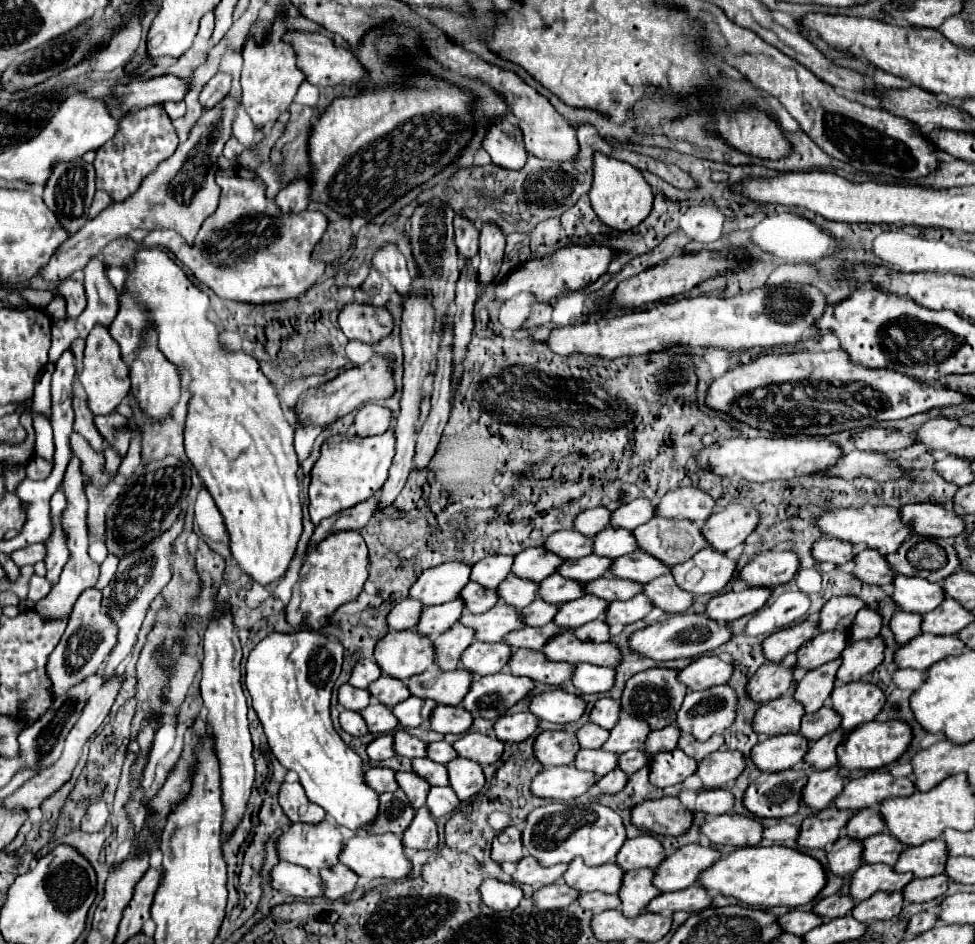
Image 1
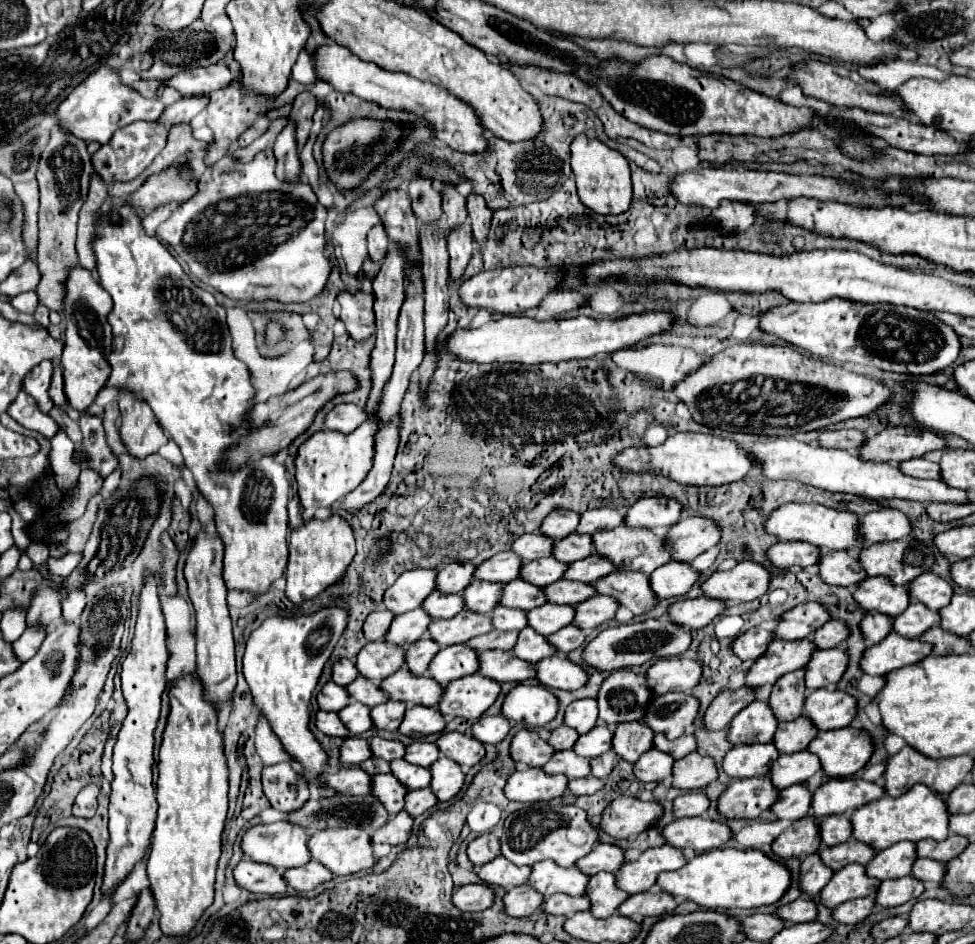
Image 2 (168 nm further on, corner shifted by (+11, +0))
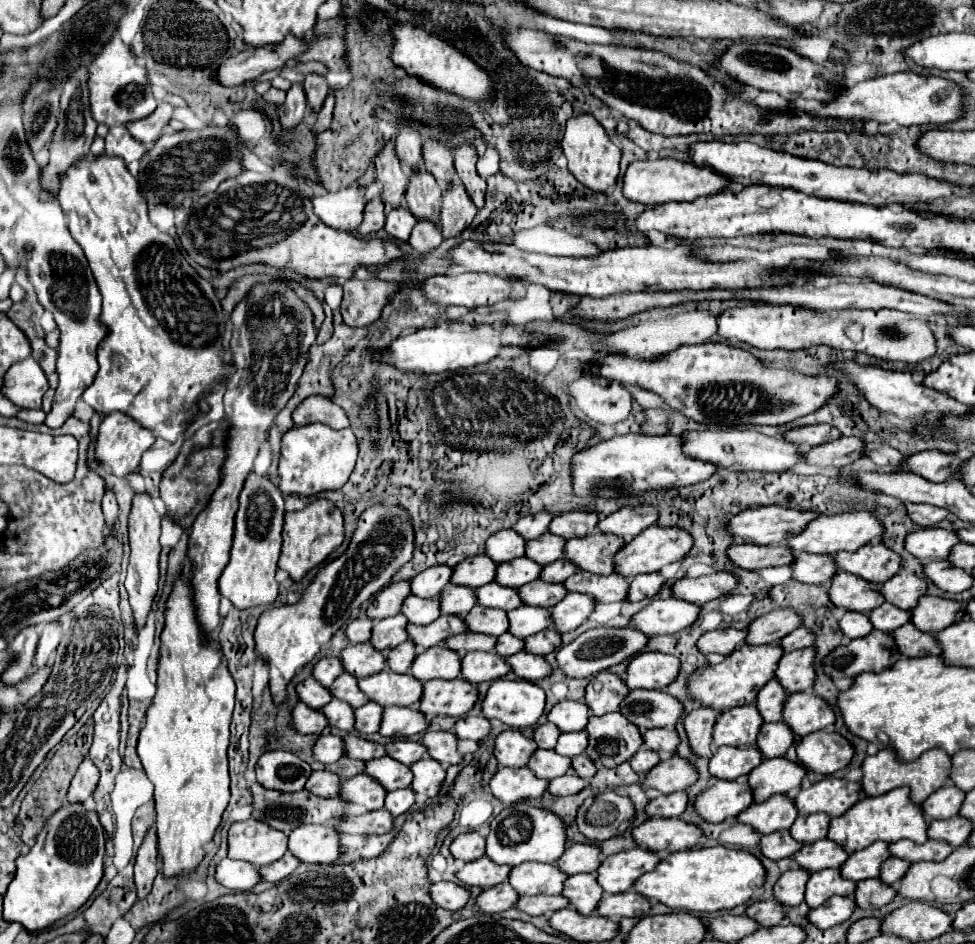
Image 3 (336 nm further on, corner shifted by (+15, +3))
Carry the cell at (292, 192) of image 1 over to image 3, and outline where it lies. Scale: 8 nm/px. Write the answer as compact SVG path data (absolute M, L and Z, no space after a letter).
M294 84L286 94L286 102L284 102L282 110L278 110L278 122L280 122L282 132L292 132L302 122L304 110L306 110L304 90L302 90L302 86Z

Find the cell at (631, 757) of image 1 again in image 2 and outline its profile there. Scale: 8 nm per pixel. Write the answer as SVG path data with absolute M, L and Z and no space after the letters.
M608 751L608 753L604 753L604 755L600 755L600 757L594 757L594 759L590 759L590 773L594 775L594 777L598 777L598 779L604 779L604 777L608 777L608 773L614 769L614 753L612 751Z

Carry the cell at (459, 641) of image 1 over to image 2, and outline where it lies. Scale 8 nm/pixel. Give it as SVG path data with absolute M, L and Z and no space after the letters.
M430 637L418 639L414 645L410 645L406 649L406 667L408 671L412 671L414 675L424 675L428 671L428 665L432 661L432 657L440 651L438 643L432 641Z

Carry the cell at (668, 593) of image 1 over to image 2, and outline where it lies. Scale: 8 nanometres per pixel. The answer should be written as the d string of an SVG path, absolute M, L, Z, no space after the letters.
M614 571L604 579L594 583L596 593L614 597L620 605L628 607L634 615L648 613L656 605L656 595L652 595L650 581L644 573L634 571Z

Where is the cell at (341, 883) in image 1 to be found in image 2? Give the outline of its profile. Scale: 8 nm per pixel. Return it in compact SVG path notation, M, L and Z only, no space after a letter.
M310 861L304 867L286 869L284 871L284 877L288 879L288 885L292 889L296 889L296 891L310 891L316 885L320 885L324 881L330 881L332 879L332 873L326 867L322 867L320 863Z

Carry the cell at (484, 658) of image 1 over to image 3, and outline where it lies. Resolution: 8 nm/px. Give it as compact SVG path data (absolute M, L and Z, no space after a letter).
M432 646L416 656L410 674L420 682L442 678L452 680L462 672L462 658L448 646Z

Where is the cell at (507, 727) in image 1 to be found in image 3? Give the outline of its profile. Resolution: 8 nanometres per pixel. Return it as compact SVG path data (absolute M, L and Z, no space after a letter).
M484 716L476 718L460 718L456 722L456 736L458 738L470 738L470 740L484 740L490 734L490 720Z

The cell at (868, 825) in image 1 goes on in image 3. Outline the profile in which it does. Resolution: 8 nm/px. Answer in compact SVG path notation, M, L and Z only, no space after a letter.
M820 812L820 814L798 816L796 822L792 824L790 832L792 832L792 838L796 838L798 842L812 844L816 840L826 838L828 826L830 826L830 816L826 816L824 812Z

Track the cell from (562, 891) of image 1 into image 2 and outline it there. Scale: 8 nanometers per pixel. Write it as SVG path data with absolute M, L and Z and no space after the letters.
M518 885L506 891L506 895L502 897L504 913L510 917L528 917L542 905L542 901L544 897L528 885Z

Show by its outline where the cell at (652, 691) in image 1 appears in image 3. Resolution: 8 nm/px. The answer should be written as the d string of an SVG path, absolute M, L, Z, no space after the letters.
M600 672L586 686L586 704L594 716L620 712L620 704L624 702L628 692L630 688L618 674Z

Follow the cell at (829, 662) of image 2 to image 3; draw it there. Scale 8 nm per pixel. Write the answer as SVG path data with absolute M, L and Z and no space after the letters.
M804 648L804 650L794 650L782 656L776 678L780 684L786 688L786 692L804 692L810 690L816 682L816 648Z

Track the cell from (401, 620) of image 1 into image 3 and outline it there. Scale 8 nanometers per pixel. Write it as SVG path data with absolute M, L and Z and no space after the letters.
M360 616L360 618L356 618L356 620L352 620L352 622L348 624L348 628L346 628L346 636L348 636L348 640L350 640L352 644L368 642L370 636L372 636L372 626L374 626L372 618L368 618L368 616Z

